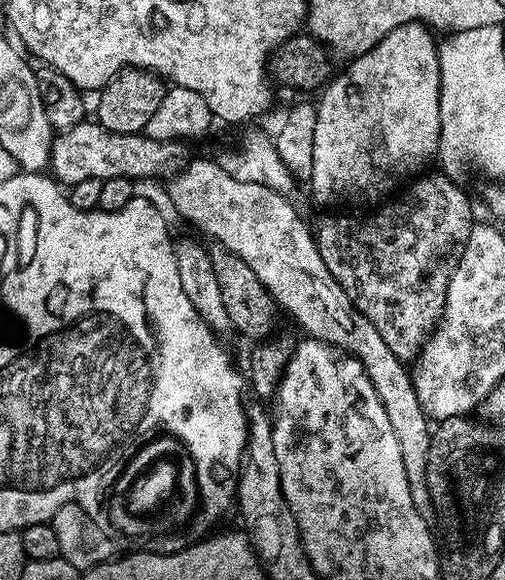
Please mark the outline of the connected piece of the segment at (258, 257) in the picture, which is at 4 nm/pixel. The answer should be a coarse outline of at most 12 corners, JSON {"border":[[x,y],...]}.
{"border":[[196,158],[172,206],[238,256],[277,307],[370,380],[410,500],[433,427],[409,367],[330,276],[283,194]]}

